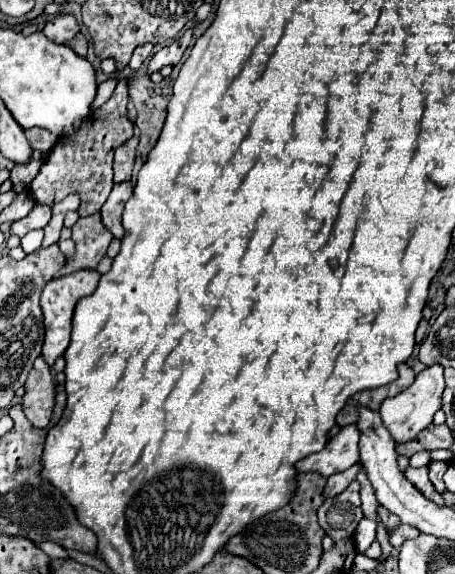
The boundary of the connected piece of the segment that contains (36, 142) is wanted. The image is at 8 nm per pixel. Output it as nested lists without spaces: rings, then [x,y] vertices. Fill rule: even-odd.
[[[29,128],[29,130],[25,130],[25,136],[27,136],[31,148],[39,150],[43,154],[47,154],[53,148],[53,144],[57,142],[57,136],[43,128]]]

